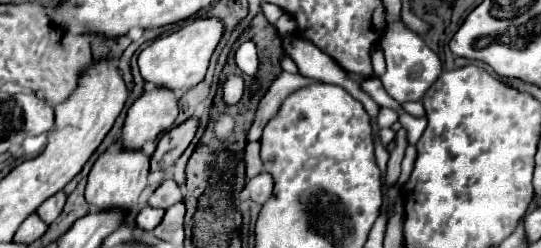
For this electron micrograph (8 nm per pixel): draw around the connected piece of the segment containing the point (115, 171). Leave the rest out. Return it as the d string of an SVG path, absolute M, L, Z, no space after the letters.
M113 144L95 160L87 178L85 198L95 208L113 208L113 206L123 208L127 210L127 218L133 220L135 214L139 212L137 200L147 186L147 176L149 176L149 156L143 150L127 150L121 148L119 144Z

